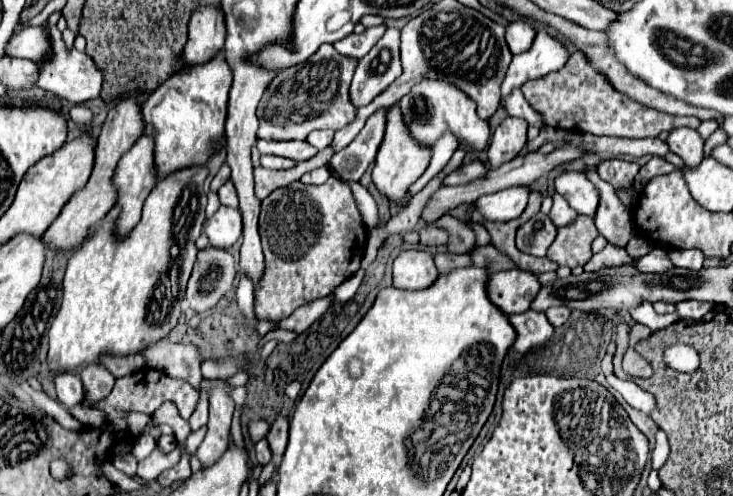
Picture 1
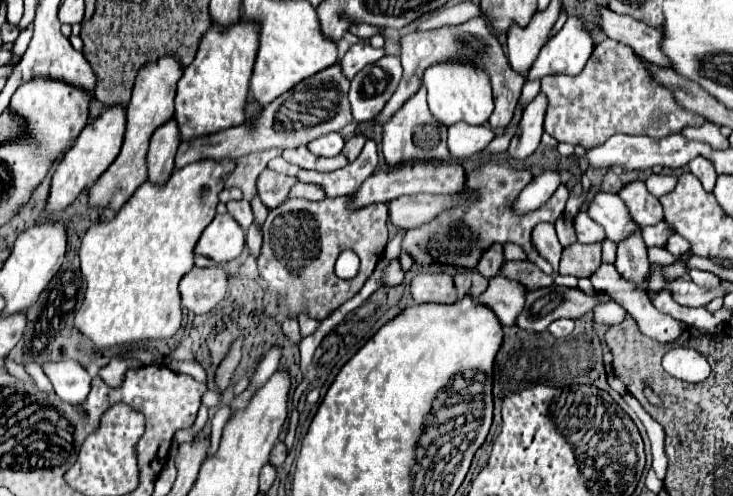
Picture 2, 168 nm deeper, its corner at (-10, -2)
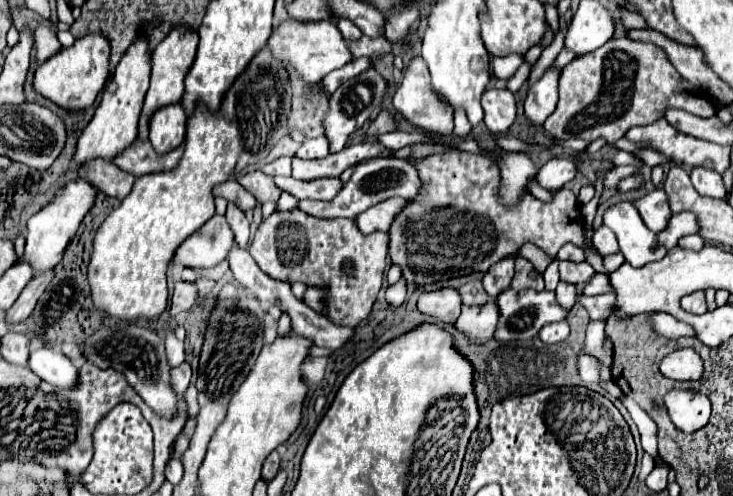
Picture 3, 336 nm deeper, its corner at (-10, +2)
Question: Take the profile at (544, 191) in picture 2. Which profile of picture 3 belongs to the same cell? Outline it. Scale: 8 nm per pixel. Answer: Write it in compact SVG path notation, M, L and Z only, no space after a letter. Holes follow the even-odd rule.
M553 157L551 161L547 161L539 173L537 173L537 181L541 187L545 189L559 189L563 187L565 183L569 183L573 177L575 177L575 171L577 171L577 165L573 159L559 159L559 157Z

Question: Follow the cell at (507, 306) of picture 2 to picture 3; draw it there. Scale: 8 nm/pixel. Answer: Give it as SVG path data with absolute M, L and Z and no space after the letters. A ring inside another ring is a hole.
M489 299L489 303L483 307L463 305L461 315L455 323L455 329L461 331L471 343L483 345L483 343L487 343L487 339L493 337L497 321L499 321L497 305L493 299Z

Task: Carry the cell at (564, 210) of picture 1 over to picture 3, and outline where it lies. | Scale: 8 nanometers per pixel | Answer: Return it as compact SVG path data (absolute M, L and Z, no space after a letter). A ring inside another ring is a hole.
M601 225L599 229L593 231L593 245L597 247L597 251L601 255L613 255L619 253L619 245L617 245L617 237L611 229L607 229L605 225Z

